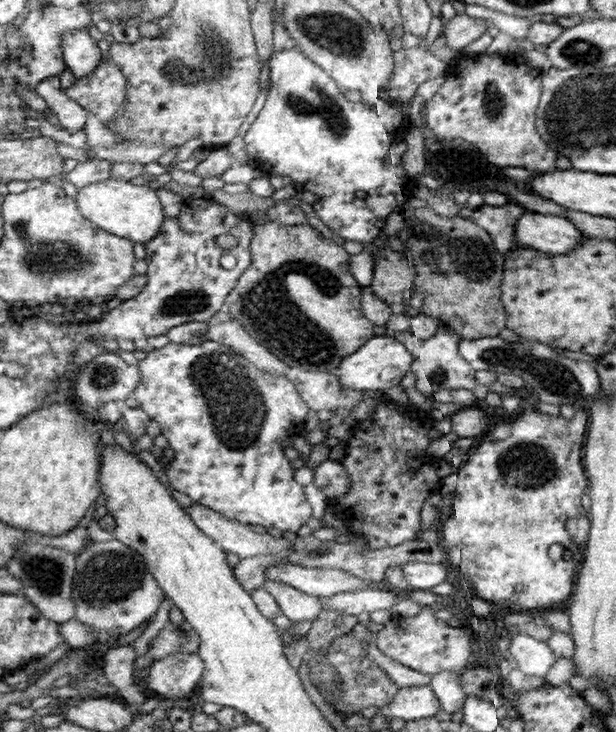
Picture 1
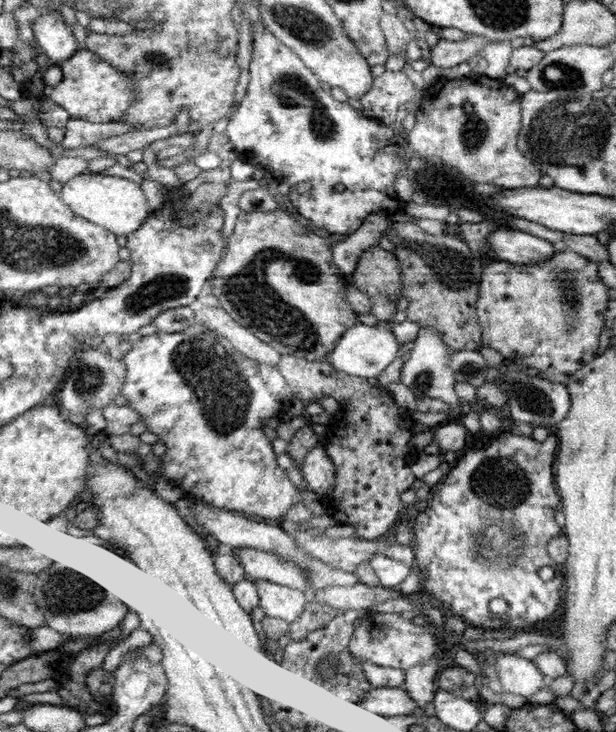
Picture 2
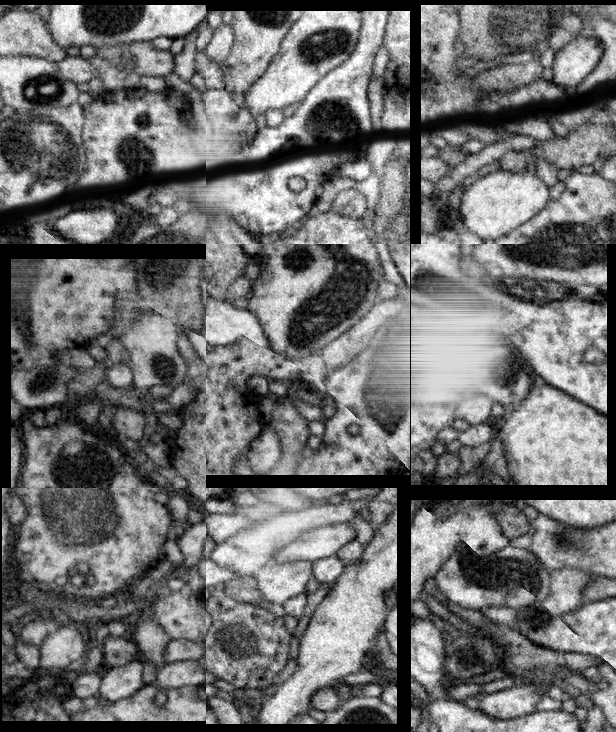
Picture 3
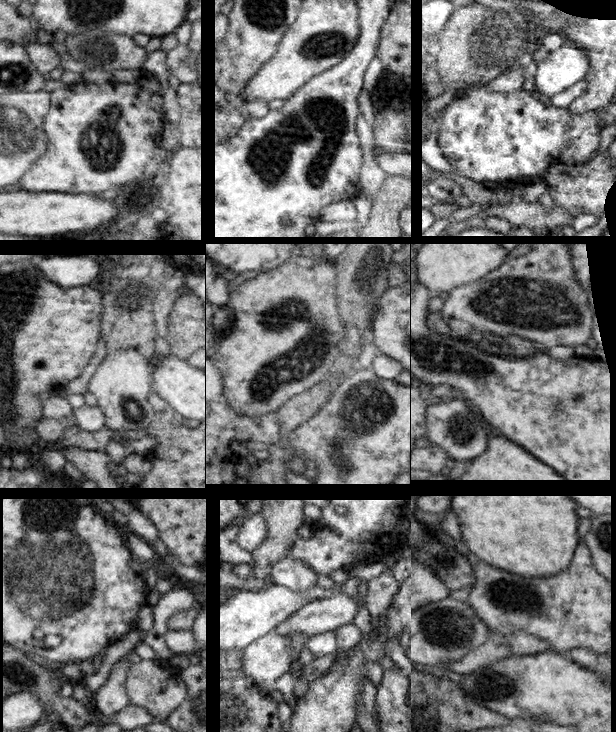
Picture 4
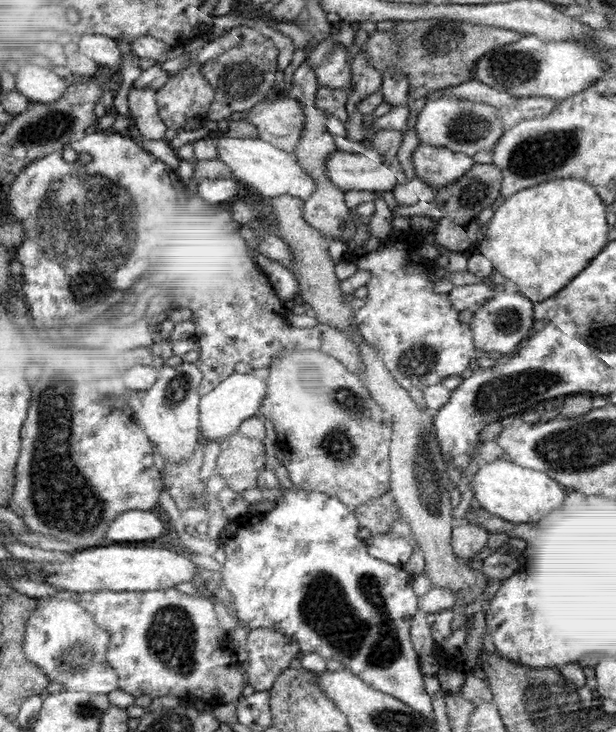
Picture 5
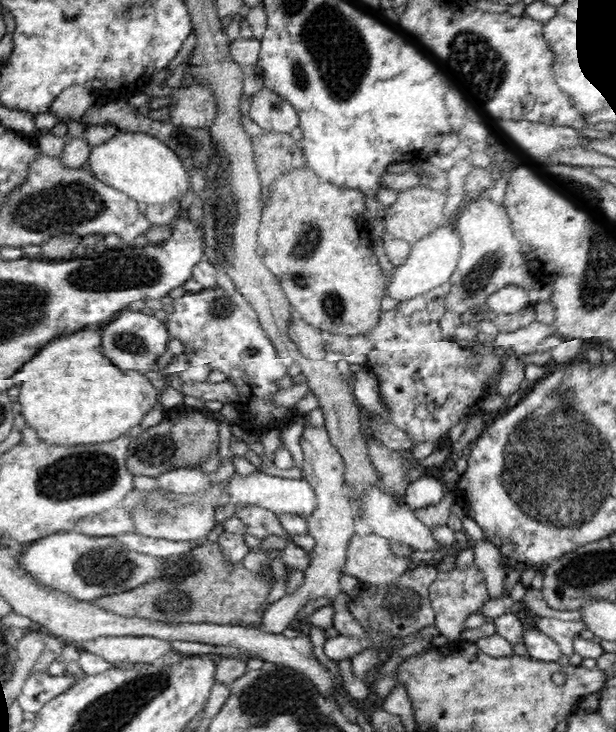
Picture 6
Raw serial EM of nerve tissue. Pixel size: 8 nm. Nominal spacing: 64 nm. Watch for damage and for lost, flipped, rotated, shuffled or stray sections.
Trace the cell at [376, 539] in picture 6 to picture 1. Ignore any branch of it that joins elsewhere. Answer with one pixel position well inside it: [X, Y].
[295, 606]

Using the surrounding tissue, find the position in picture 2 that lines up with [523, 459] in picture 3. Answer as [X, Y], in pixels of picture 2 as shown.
[71, 474]

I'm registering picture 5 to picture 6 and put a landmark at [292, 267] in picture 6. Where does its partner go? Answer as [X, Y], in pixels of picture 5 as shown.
[351, 409]

